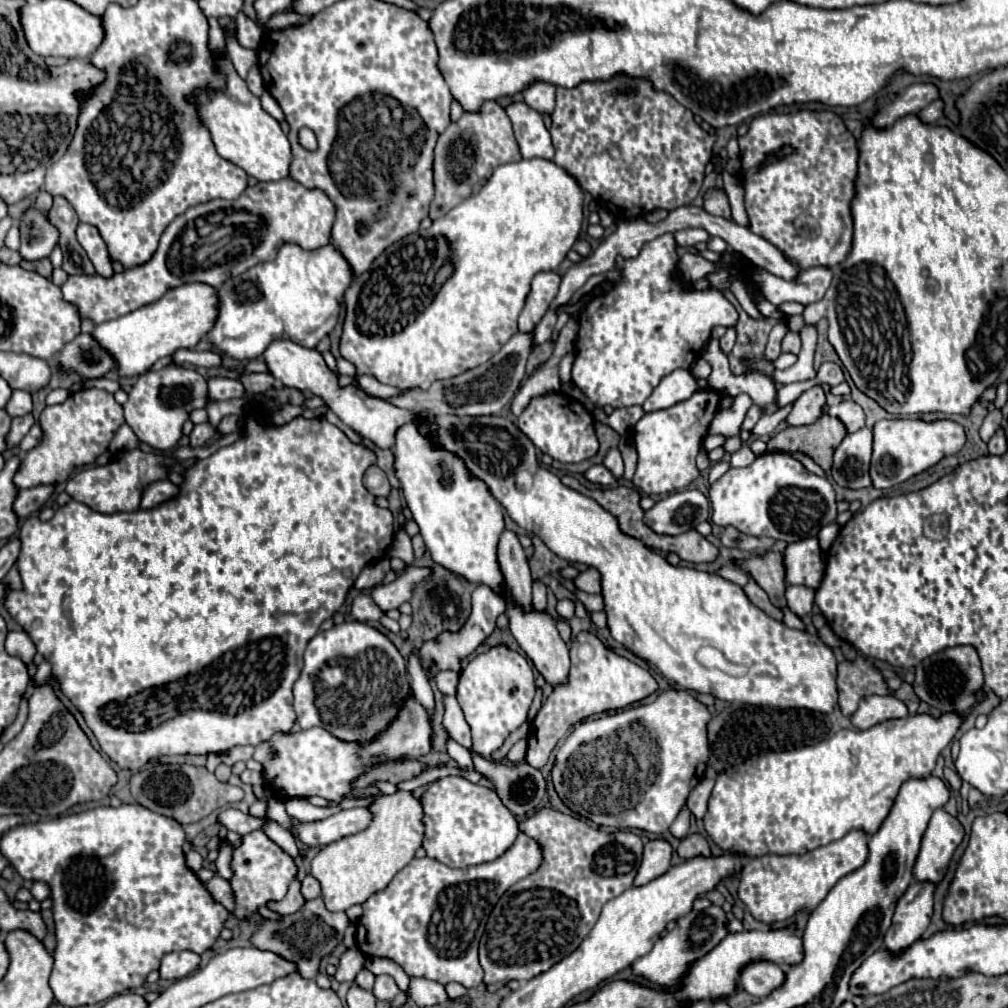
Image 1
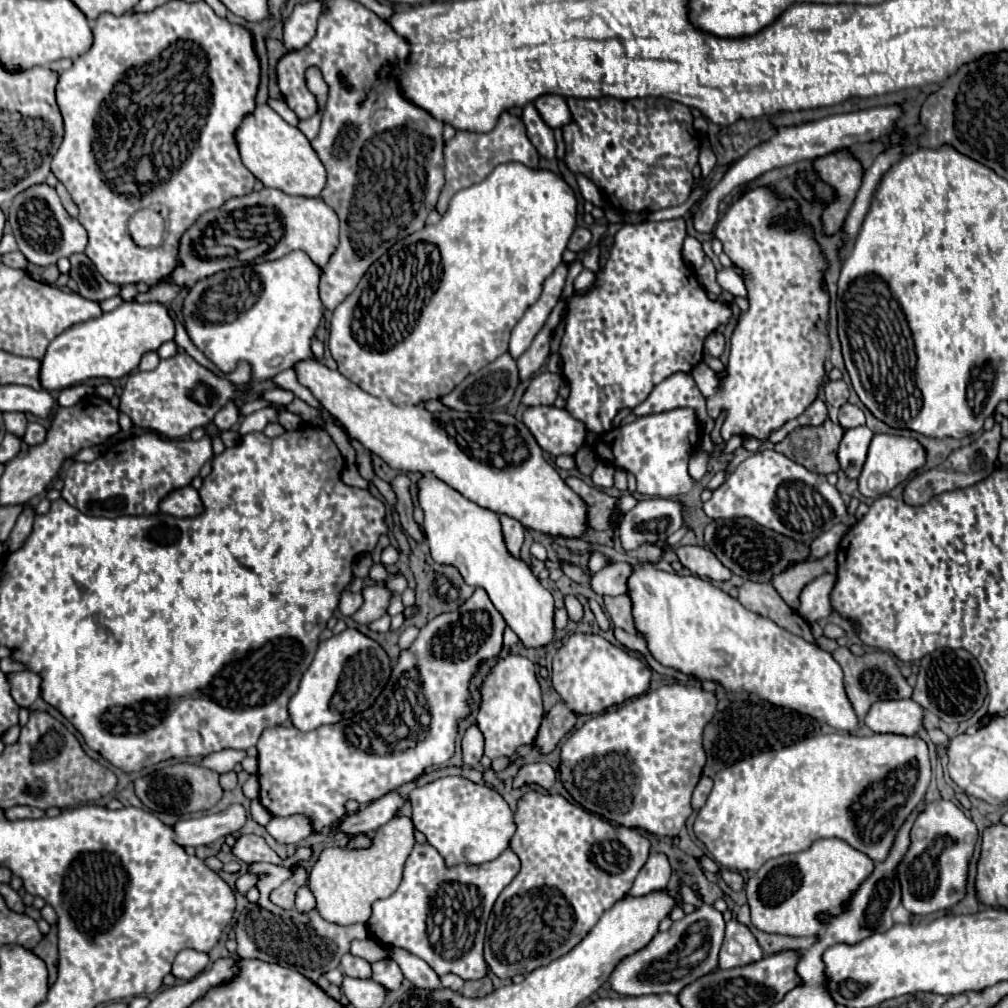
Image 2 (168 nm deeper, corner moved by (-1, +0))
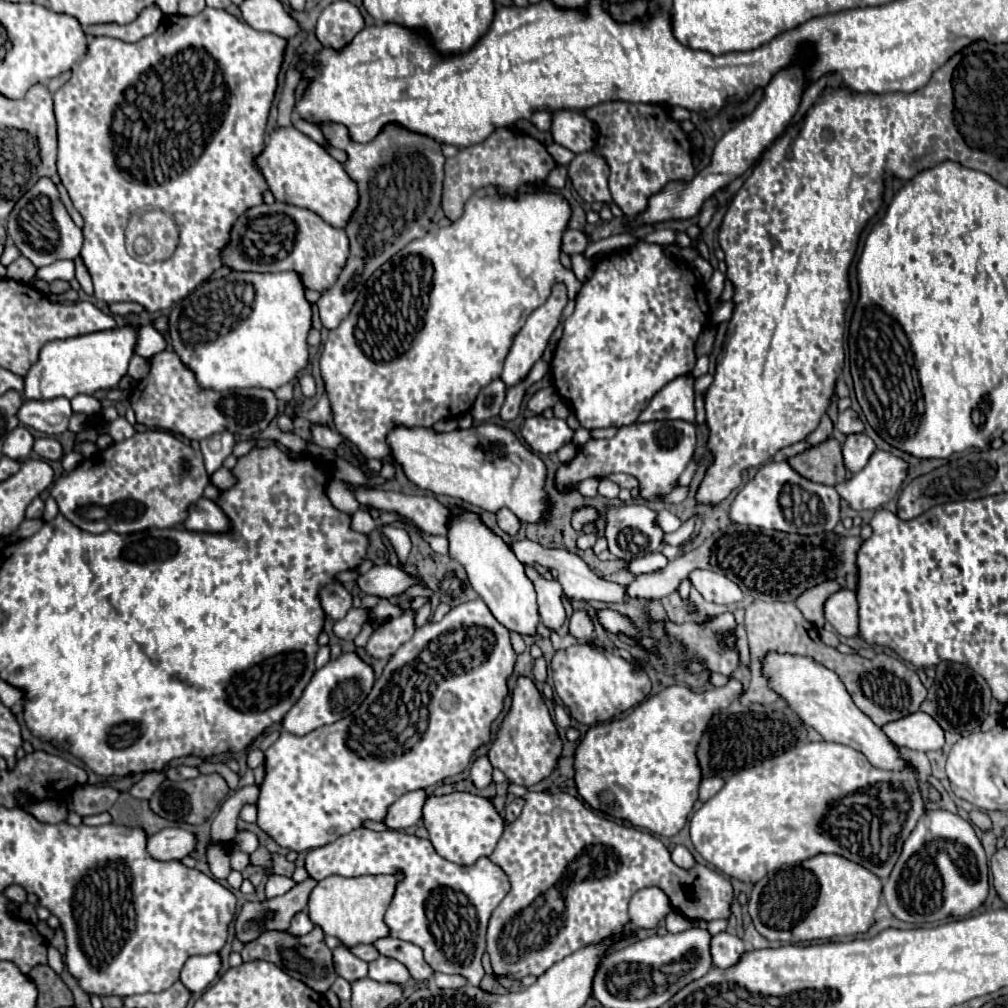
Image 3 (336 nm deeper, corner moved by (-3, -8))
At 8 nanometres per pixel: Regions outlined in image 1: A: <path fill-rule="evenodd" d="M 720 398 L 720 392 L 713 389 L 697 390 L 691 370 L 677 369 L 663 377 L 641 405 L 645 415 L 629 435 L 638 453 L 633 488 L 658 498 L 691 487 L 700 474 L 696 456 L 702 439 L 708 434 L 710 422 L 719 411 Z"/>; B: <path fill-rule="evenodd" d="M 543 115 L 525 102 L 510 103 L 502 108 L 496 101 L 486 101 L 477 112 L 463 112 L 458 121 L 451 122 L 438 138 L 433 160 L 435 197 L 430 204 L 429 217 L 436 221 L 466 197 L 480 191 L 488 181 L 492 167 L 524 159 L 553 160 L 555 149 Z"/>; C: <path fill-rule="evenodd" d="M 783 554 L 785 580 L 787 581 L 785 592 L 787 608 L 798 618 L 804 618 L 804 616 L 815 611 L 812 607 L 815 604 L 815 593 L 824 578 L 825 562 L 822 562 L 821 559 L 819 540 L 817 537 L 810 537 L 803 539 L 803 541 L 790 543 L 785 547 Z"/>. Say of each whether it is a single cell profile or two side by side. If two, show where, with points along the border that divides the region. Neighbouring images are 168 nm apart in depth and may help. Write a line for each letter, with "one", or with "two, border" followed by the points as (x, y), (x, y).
A: two, border (697, 390), (688, 398), (666, 408), (645, 413)
B: two, border (505, 108), (504, 111), (510, 119), (517, 147), (523, 157)
C: two, border (787, 586), (790, 584), (803, 584), (811, 586), (815, 590)

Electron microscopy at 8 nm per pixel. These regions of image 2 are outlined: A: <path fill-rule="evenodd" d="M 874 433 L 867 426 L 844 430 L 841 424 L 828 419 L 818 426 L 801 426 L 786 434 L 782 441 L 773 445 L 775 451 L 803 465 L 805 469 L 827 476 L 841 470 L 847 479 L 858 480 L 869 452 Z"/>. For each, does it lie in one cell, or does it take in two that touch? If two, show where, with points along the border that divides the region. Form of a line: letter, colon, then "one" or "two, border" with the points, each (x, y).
A: two, border (845, 430), (836, 453), (840, 469)

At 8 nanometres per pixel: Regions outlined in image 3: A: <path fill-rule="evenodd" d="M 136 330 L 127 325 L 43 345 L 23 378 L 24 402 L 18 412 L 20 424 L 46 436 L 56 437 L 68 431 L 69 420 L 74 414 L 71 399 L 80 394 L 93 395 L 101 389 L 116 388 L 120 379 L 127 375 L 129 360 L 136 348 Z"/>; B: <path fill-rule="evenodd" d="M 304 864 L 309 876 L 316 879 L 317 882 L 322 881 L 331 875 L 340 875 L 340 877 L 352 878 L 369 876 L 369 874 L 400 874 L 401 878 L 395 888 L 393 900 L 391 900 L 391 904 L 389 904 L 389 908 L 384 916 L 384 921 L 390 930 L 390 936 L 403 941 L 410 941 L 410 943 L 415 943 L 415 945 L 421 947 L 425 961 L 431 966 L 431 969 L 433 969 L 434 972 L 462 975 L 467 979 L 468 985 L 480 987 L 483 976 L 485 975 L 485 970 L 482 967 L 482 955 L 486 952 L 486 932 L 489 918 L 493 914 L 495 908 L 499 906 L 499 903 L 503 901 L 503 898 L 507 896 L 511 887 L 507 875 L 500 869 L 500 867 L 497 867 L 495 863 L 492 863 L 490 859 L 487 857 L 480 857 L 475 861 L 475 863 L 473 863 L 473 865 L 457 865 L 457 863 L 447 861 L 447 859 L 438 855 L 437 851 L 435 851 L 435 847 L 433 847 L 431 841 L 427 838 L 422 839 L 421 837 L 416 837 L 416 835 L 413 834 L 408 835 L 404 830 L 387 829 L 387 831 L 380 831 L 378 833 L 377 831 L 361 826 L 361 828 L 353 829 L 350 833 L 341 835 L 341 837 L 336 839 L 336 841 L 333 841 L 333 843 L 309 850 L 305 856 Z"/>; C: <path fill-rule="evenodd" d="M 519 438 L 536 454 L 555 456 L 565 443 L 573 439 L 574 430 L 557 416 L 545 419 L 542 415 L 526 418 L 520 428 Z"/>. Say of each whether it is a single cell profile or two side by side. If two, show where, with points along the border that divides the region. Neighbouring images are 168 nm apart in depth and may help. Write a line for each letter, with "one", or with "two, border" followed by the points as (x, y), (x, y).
A: two, border (70, 400), (64, 396), (57, 396), (47, 400), (30, 399), (24, 401)
B: one
C: one

